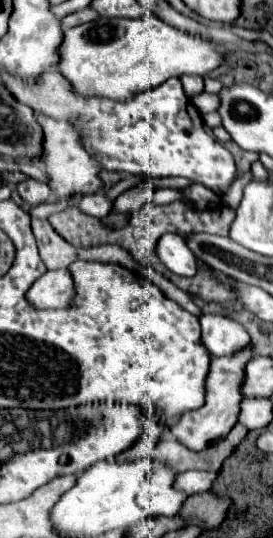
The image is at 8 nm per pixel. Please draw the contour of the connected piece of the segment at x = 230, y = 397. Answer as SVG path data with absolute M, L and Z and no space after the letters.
M250 344L246 348L242 348L240 352L232 354L232 356L222 356L222 358L212 358L210 364L210 374L206 378L206 402L204 406L184 412L184 416L180 416L180 420L170 426L172 434L182 442L188 444L190 450L204 450L206 446L210 446L216 440L222 440L224 436L228 436L228 432L234 428L234 424L238 422L238 414L240 414L240 402L244 400L242 394L242 384L244 384L244 366L248 364L248 360L252 358L252 348Z

